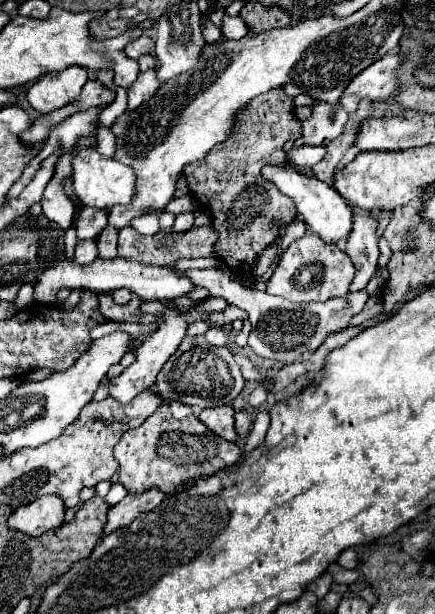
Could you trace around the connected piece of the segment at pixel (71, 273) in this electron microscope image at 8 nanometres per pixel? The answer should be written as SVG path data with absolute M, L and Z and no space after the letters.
M97 258L89 266L79 266L73 260L63 260L63 262L43 270L37 276L35 300L43 302L43 304L55 304L57 302L55 294L63 286L65 288L85 288L91 292L107 292L107 294L111 290L117 290L123 286L123 288L135 292L143 302L147 302L147 300L175 300L175 298L185 296L189 290L193 290L193 284L189 278L171 272L167 266L145 266L145 264L123 260L123 258L115 258L115 260Z

